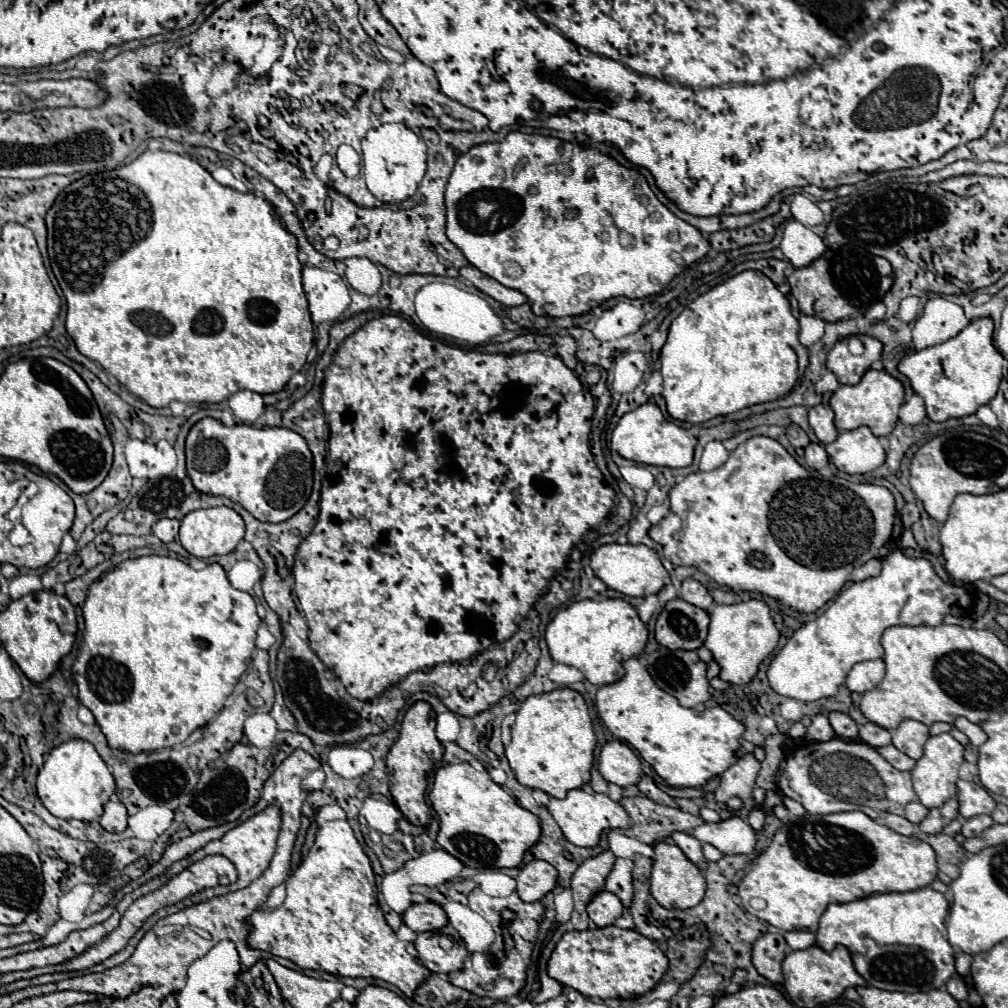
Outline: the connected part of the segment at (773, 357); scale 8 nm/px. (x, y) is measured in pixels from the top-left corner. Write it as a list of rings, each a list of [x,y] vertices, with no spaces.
[[[742,271],[734,277],[730,277],[728,281],[716,285],[714,289],[710,289],[708,293],[700,295],[698,299],[694,299],[670,325],[670,333],[668,333],[668,341],[664,343],[662,347],[662,373],[663,377],[663,391],[662,396],[666,399],[666,407],[668,407],[668,413],[670,417],[678,419],[678,421],[688,421],[688,423],[702,423],[702,421],[708,421],[716,415],[728,415],[728,413],[734,413],[734,411],[740,411],[744,407],[750,407],[750,405],[756,405],[756,403],[764,403],[764,401],[774,401],[782,395],[786,395],[798,381],[798,359],[796,359],[796,353],[794,353],[794,347],[798,347],[798,319],[792,315],[790,311],[790,303],[788,299],[776,289],[776,285],[760,271]]]

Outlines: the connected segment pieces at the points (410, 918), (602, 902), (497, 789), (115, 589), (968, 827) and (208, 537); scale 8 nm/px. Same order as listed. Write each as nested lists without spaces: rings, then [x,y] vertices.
[[[432,901],[410,905],[404,911],[402,921],[416,933],[418,931],[436,931],[448,923],[444,909]]]
[[[600,891],[600,895],[594,895],[592,901],[588,903],[588,915],[598,927],[612,925],[616,917],[620,917],[624,911],[622,901],[610,893],[610,891]]]
[[[470,763],[442,765],[436,771],[434,787],[430,791],[430,803],[440,817],[440,831],[436,843],[456,857],[466,867],[474,869],[510,869],[518,867],[524,859],[524,851],[540,839],[540,821],[530,811],[522,809],[512,795],[508,795],[500,785],[496,785],[486,771],[474,769]]]
[[[160,555],[128,559],[128,561],[122,561],[118,567],[114,567],[112,571],[104,573],[100,579],[96,579],[96,583],[92,583],[86,603],[82,607],[82,613],[84,613],[84,623],[86,623],[84,641],[82,641],[76,661],[72,665],[74,681],[80,691],[78,699],[96,717],[96,723],[100,725],[102,733],[106,735],[108,745],[112,749],[122,749],[122,751],[130,751],[130,753],[144,753],[144,751],[158,751],[164,747],[174,747],[178,743],[184,743],[194,729],[204,727],[224,707],[226,697],[234,691],[234,685],[240,681],[242,673],[246,671],[248,661],[252,659],[252,651],[254,651],[256,629],[260,625],[260,617],[256,615],[256,603],[254,603],[252,595],[246,591],[234,589],[228,581],[224,569],[218,563],[208,565],[202,571],[196,571],[190,567],[189,562],[184,563],[180,559],[160,557]]]
[[[978,815],[978,817],[972,817],[972,819],[964,819],[960,833],[962,833],[964,837],[976,837],[976,835],[980,835],[984,829],[988,829],[992,823],[994,823],[994,821],[992,821],[992,817],[988,817],[988,815]]]
[[[212,507],[212,509],[196,509],[188,513],[180,523],[180,543],[182,547],[200,559],[212,555],[228,555],[236,549],[236,545],[244,539],[244,521],[230,507]]]

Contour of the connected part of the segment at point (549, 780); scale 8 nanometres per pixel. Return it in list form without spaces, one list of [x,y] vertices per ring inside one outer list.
[[[568,687],[528,697],[516,713],[512,741],[506,757],[520,785],[540,789],[562,799],[566,791],[578,789],[590,781],[594,763],[596,735],[584,697]]]

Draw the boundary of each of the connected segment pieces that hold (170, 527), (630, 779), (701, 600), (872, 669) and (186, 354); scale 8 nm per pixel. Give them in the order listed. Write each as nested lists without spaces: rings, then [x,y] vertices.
[[[160,519],[154,527],[152,527],[154,535],[162,541],[162,543],[170,543],[176,539],[178,535],[178,521],[176,519]]]
[[[620,739],[606,743],[600,751],[598,769],[608,783],[626,787],[640,781],[642,765],[632,747]]]
[[[686,579],[686,581],[682,583],[680,597],[682,597],[684,601],[688,601],[688,603],[700,607],[700,609],[704,609],[704,611],[714,605],[714,599],[712,599],[712,595],[708,593],[708,589],[706,589],[702,583],[698,583],[696,579]]]
[[[876,659],[876,661],[862,661],[856,663],[852,667],[852,671],[846,677],[846,687],[852,693],[864,695],[864,691],[872,691],[872,687],[876,687],[876,683],[880,683],[880,679],[884,677],[884,661]]]
[[[144,151],[138,159],[120,169],[106,173],[90,173],[70,183],[50,207],[46,215],[46,227],[50,265],[68,303],[66,331],[70,333],[82,355],[100,363],[130,393],[144,399],[148,405],[166,407],[174,399],[184,403],[220,403],[222,399],[242,389],[256,391],[262,395],[276,393],[288,383],[294,373],[304,367],[314,341],[314,325],[310,321],[308,301],[302,289],[302,263],[298,261],[296,237],[286,231],[286,227],[280,223],[276,209],[266,199],[220,185],[198,161],[190,159],[188,155],[168,151]]]

